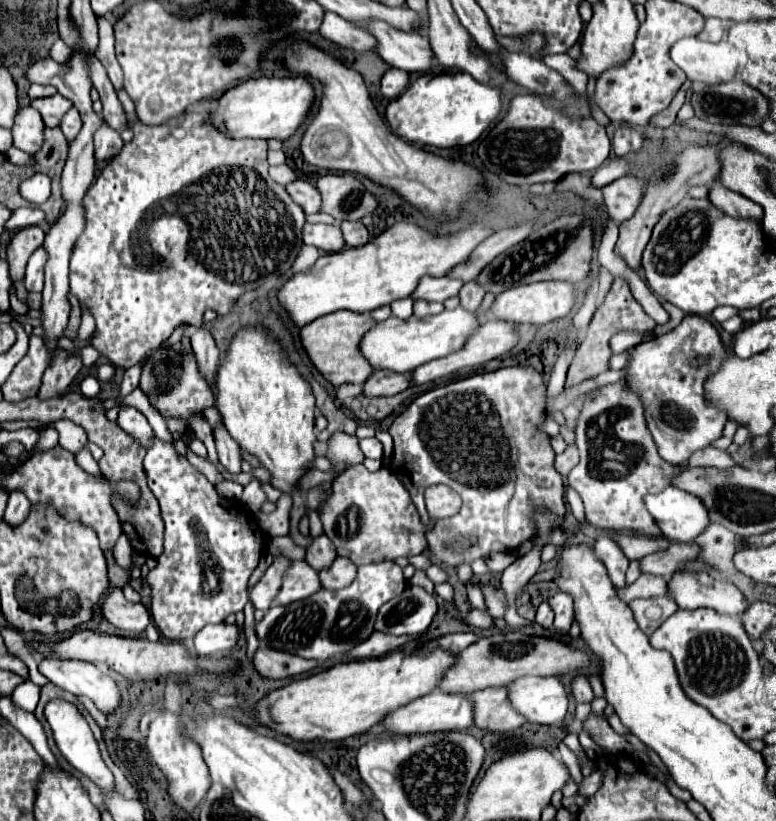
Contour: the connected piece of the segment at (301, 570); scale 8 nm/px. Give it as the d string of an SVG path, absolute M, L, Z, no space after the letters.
M290 560L290 568L284 572L282 580L284 582L280 586L280 592L272 600L274 606L296 602L322 588L318 582L318 572L302 560Z

